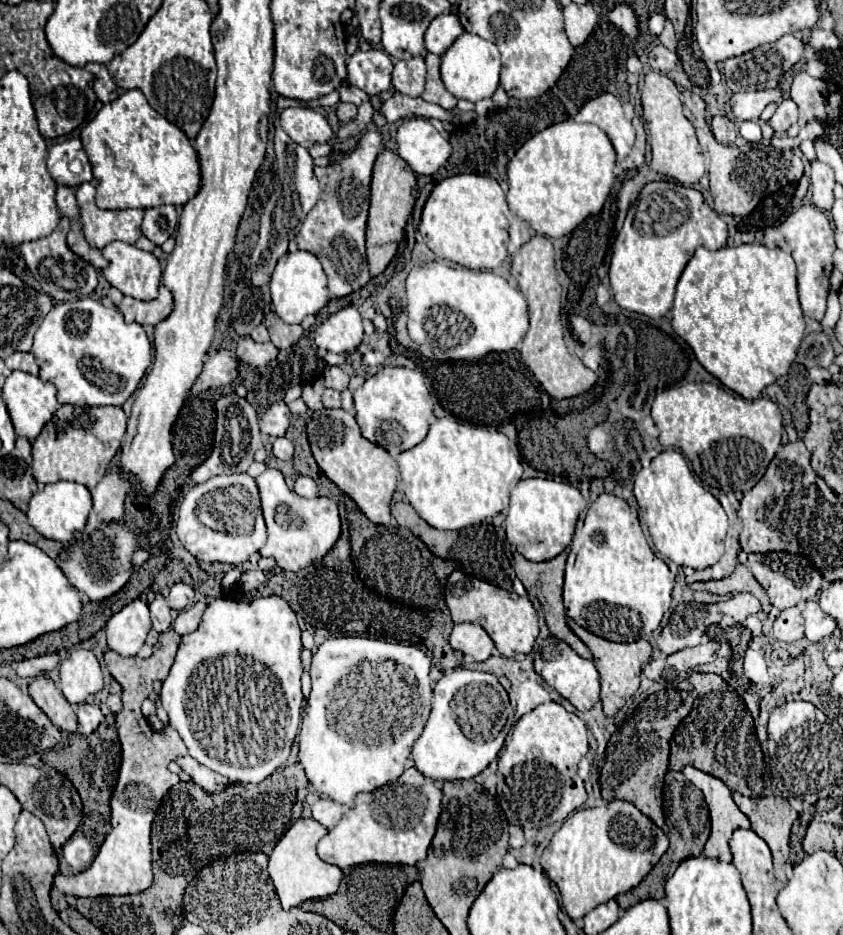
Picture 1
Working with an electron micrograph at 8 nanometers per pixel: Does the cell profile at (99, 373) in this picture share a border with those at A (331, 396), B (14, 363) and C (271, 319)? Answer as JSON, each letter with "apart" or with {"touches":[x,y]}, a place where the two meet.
{"A":"apart","B":{"touches":[35,361]},"C":"apart"}

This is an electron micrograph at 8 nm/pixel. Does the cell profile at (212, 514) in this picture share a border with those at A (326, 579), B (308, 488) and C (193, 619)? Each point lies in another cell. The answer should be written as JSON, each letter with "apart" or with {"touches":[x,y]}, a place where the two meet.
{"A":"apart","B":"apart","C":"apart"}

